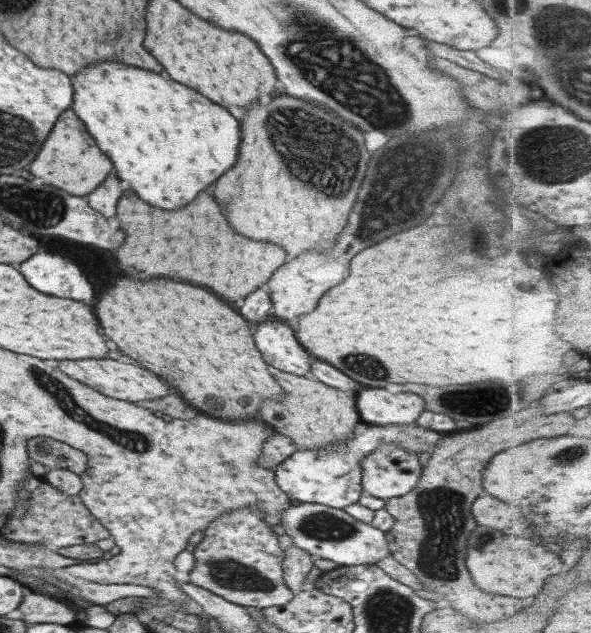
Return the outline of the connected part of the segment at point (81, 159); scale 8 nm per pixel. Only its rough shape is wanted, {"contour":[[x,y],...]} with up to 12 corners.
{"contour":[[73,110],[59,116],[31,174],[71,196],[113,170]]}

